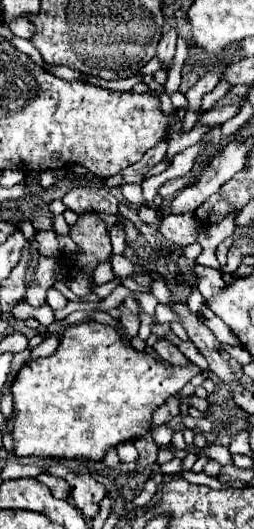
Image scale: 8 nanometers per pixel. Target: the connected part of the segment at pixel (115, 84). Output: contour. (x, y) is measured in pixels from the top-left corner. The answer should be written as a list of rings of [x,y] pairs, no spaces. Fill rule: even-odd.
[[[136,74],[130,78],[117,80],[117,81],[107,81],[101,78],[97,78],[90,75],[84,75],[88,83],[94,84],[103,88],[111,89],[113,91],[129,91],[133,88],[134,85],[142,81],[142,75]]]

